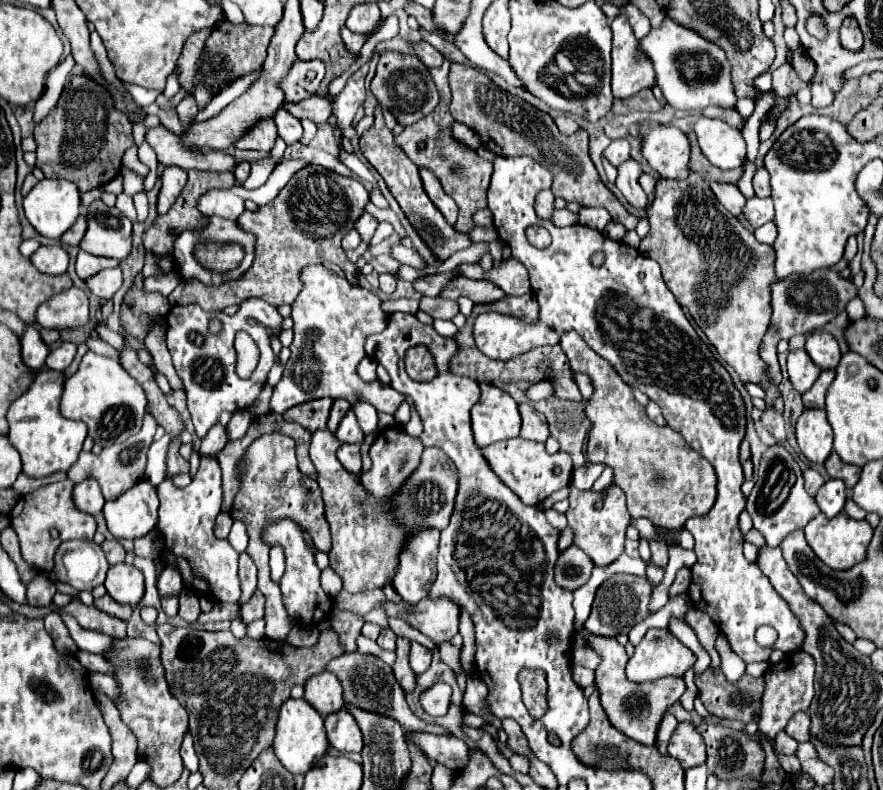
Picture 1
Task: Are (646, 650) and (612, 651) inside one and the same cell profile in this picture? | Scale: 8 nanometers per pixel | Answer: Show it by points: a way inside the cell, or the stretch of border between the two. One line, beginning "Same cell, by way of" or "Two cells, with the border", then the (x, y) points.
Two cells, with the border (629, 658), (625, 669), (625, 673), (626, 676), (632, 682), (651, 682), (656, 681), (658, 678), (665, 678), (668, 676), (682, 677)

